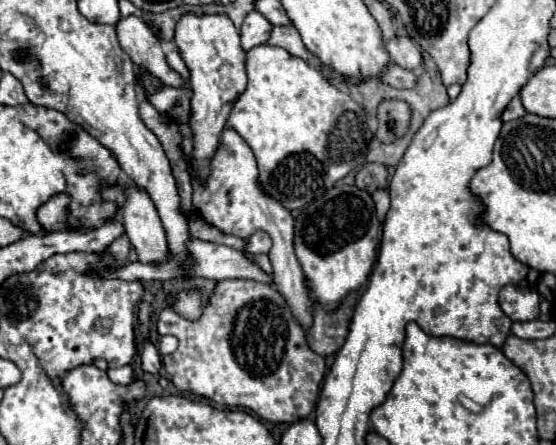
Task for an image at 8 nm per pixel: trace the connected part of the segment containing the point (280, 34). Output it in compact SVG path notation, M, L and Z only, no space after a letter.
M287 24L287 26L273 26L271 30L271 38L267 42L269 46L279 46L283 50L287 50L291 56L297 56L305 62L313 62L315 56L303 46L303 40L299 36L299 32L295 30L293 24Z

